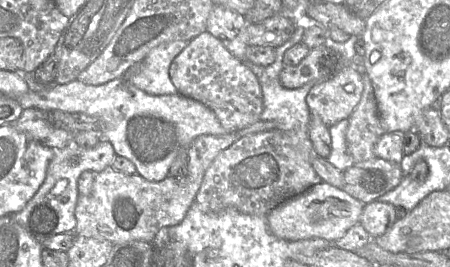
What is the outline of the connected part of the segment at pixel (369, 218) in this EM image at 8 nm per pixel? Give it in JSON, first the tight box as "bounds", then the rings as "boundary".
{"bounds":[359,200,397,238],"boundary":[[[379,200],[364,204],[359,223],[368,232],[371,238],[386,233],[397,220],[396,207],[390,203]]]}

